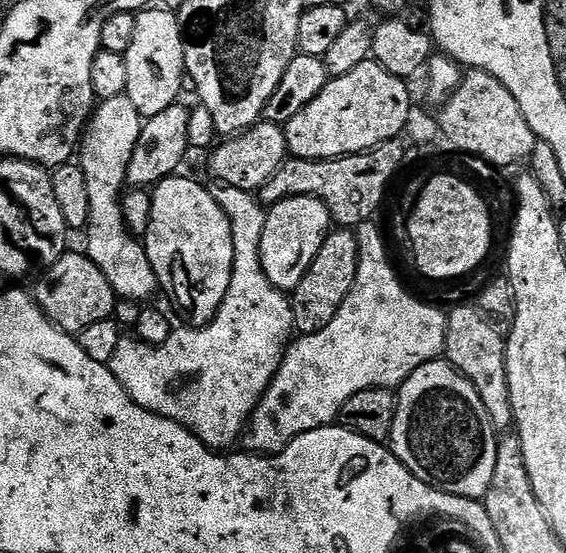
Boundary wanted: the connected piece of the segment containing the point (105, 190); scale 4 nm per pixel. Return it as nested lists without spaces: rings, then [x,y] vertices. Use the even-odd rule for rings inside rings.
[[[125,95],[101,101],[95,106],[80,144],[80,166],[88,184],[90,202],[90,226],[84,232],[85,254],[108,277],[108,285],[119,300],[145,304],[154,294],[159,294],[158,278],[144,254],[144,247],[130,234],[122,212],[122,196],[127,190],[128,161],[140,141],[143,118],[136,113],[136,105]],[[82,155],[82,159],[81,159]]]

